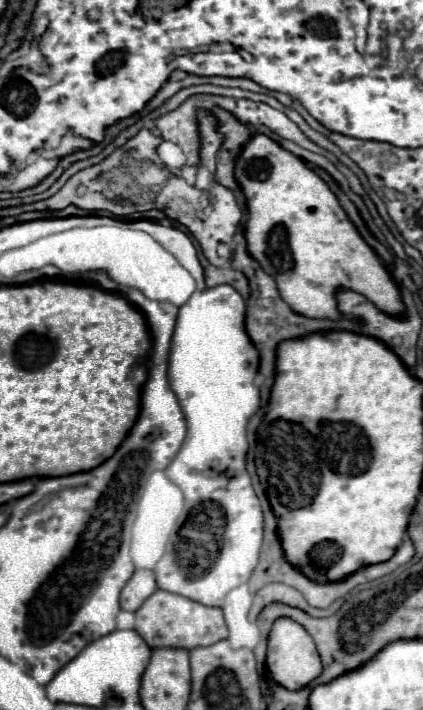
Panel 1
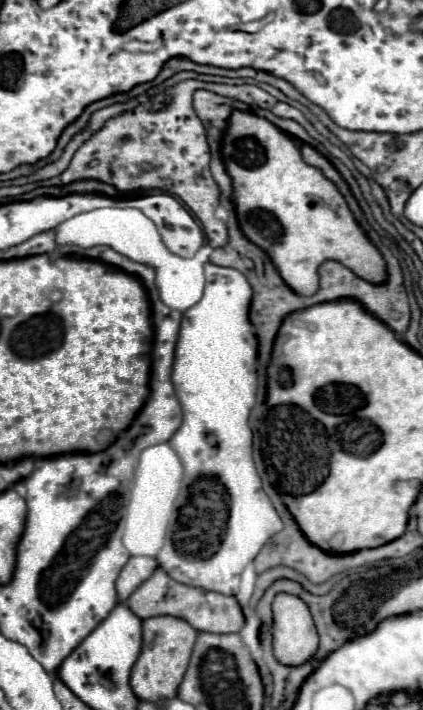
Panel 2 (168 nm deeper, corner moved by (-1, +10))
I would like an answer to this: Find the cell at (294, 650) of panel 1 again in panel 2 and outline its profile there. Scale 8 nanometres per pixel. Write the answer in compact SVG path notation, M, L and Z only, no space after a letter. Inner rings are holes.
M276 594L272 602L272 612L274 612L274 656L278 662L286 666L298 666L304 664L314 656L318 650L318 634L314 630L314 620L310 618L310 610L306 602L302 602L294 594Z

